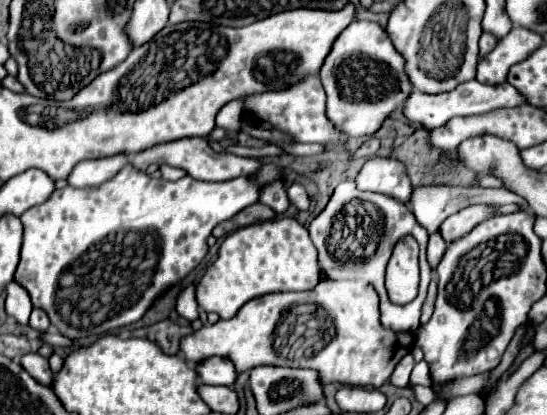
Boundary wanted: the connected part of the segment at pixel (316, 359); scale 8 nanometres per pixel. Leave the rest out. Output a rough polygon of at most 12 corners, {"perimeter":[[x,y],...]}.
{"perimeter":[[367,284],[273,292],[181,340],[189,362],[385,384],[411,332]]}

